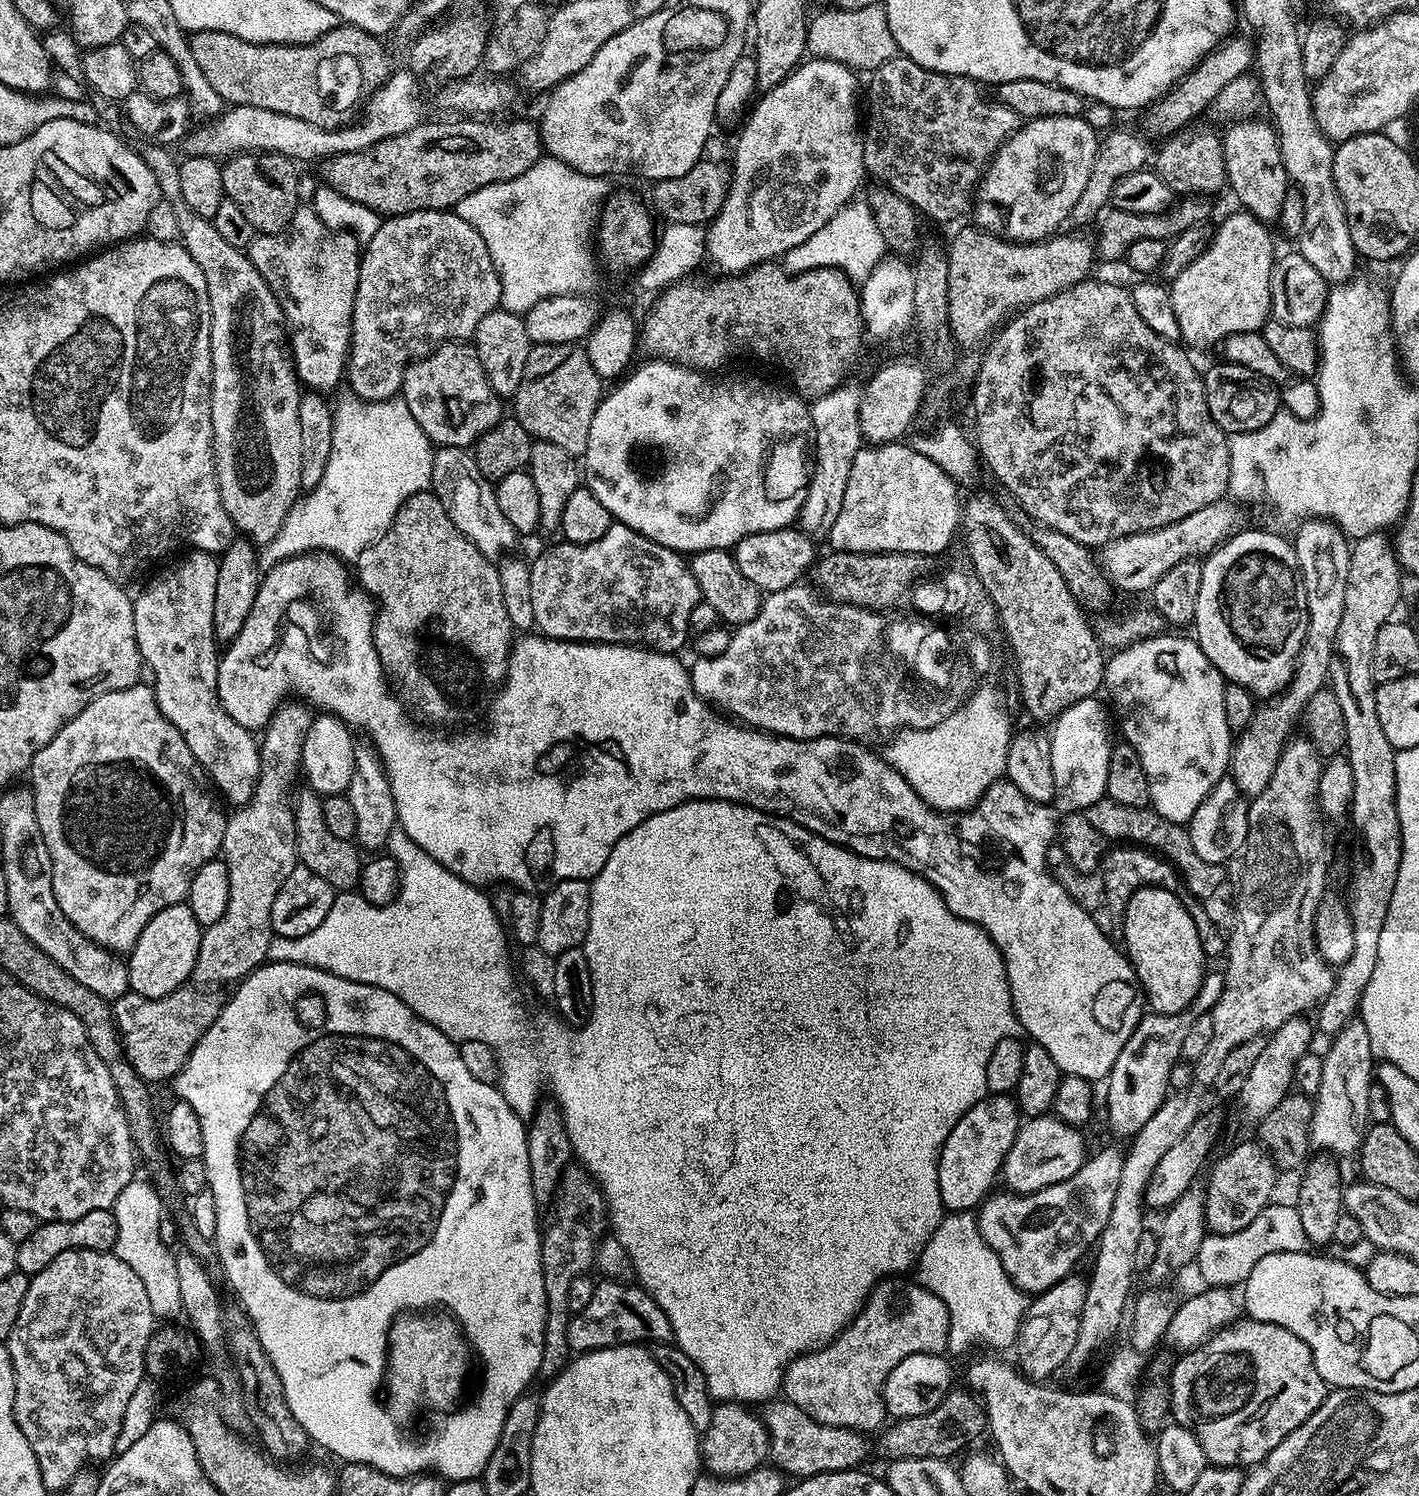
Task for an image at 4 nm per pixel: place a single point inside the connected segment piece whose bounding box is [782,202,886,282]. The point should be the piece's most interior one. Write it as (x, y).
(850, 241)

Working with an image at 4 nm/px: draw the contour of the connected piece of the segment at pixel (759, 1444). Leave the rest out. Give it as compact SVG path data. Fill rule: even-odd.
M720 1402L713 1407L710 1424L701 1435L700 1443L703 1467L719 1479L745 1476L761 1467L769 1457L768 1431L751 1409L738 1402Z

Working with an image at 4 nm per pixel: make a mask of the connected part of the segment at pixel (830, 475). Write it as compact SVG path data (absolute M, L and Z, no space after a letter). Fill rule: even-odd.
M841 386L832 392L824 392L816 401L811 401L810 411L812 414L812 431L814 437L814 468L820 471L820 476L813 475L808 482L807 496L804 504L800 508L801 519L805 518L826 518L826 520L839 519L844 512L842 501L846 482L850 476L850 466L854 458L859 454L862 447L862 437L860 434L860 393L861 389L847 388Z

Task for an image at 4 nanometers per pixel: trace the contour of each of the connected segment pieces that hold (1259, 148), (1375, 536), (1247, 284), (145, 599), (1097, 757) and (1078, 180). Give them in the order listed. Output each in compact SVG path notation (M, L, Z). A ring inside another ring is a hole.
M1248 118L1231 125L1228 133L1223 133L1224 157L1226 158L1226 184L1234 195L1240 199L1239 207L1251 216L1257 216L1265 222L1280 219L1283 199L1290 187L1288 172L1284 169L1280 142L1275 127L1259 124L1259 119Z
M1383 531L1370 532L1362 535L1351 545L1349 551L1349 574L1346 578L1345 605L1342 608L1342 620L1339 623L1335 642L1335 655L1330 662L1328 680L1341 680L1348 688L1369 688L1377 686L1374 675L1375 662L1375 638L1378 630L1393 619L1392 611L1400 600L1400 576L1402 569L1399 560L1396 559L1396 549L1393 541L1388 540Z
M1195 263L1173 277L1168 289L1181 339L1198 348L1221 343L1234 333L1261 331L1271 315L1271 294L1269 286L1260 286L1260 268L1201 268Z
M191 551L187 553L184 560L164 569L144 590L140 596L136 596L133 601L133 614L135 622L135 637L138 638L138 654L148 664L149 668L154 672L154 680L152 679L152 687L156 694L156 702L161 713L167 719L175 731L180 732L184 736L184 740L191 745L222 745L222 743L232 734L232 723L228 715L228 711L223 706L223 701L217 694L217 674L219 669L220 652L218 641L213 634L213 614L215 587L217 585L217 559L208 552Z
M1093 698L1074 702L1055 720L1050 728L1050 766L1054 770L1054 798L1050 807L1056 814L1083 812L1080 804L1087 808L1094 802L1105 799L1100 788L1106 792L1110 788L1110 780L1104 777L1104 764L1110 767L1110 750L1113 741L1108 740L1108 716Z
M1083 115L1055 116L1038 118L1021 123L1020 127L1001 144L990 163L994 165L992 178L992 220L1040 220L1040 241L1047 240L1059 233L1066 224L1074 202L1078 202L1082 190L1086 190L1086 181L1090 179L1090 170L1094 170L1097 129L1085 122Z

